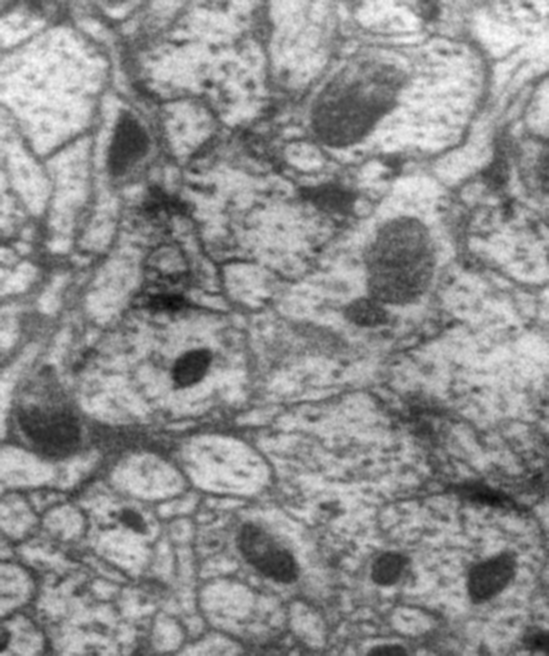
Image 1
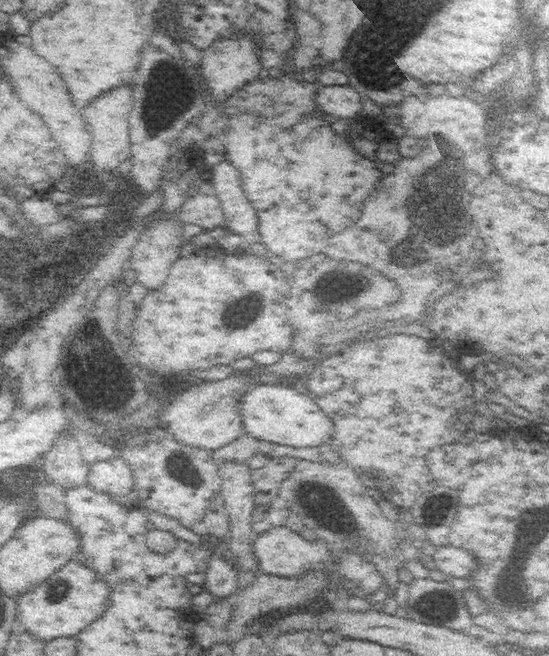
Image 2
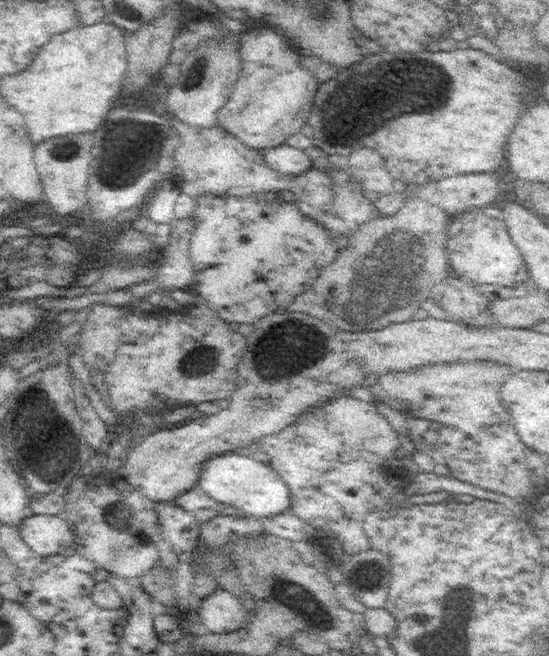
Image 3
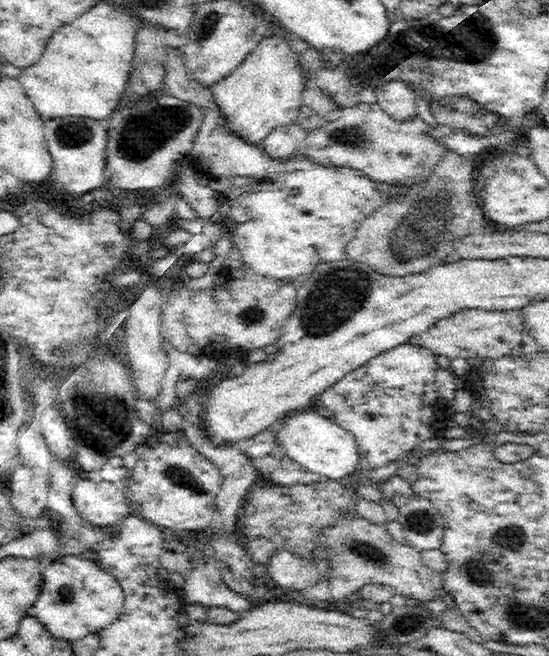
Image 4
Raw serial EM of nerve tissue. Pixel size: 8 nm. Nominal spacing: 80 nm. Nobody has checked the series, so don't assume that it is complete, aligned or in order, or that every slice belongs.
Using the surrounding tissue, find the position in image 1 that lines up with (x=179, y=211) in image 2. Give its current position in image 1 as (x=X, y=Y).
(x=136, y=260)

